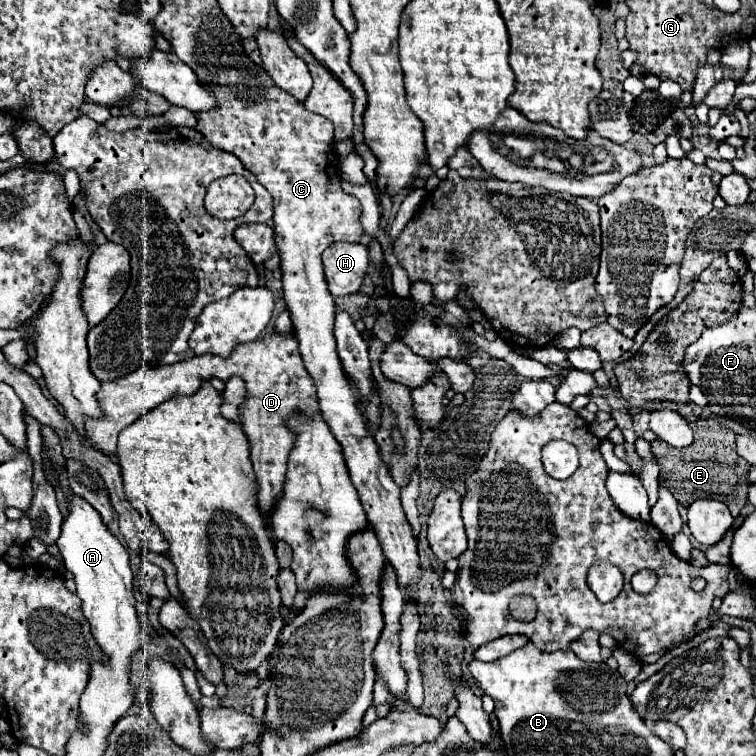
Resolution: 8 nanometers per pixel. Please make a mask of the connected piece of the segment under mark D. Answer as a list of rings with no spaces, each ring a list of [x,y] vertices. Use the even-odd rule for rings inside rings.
[[[267,335],[263,339],[257,339],[257,343],[245,343],[245,347],[237,347],[237,351],[233,351],[233,359],[217,359],[217,355],[203,355],[173,365],[139,367],[131,375],[125,375],[115,381],[105,381],[97,391],[97,401],[103,415],[85,417],[85,437],[99,451],[115,455],[119,431],[131,425],[139,415],[157,407],[165,399],[171,399],[175,393],[185,395],[197,391],[203,379],[217,377],[226,382],[232,376],[241,377],[247,385],[247,397],[239,407],[239,419],[251,445],[251,463],[257,481],[257,505],[261,515],[269,519],[273,511],[271,505],[279,499],[279,493],[283,491],[287,475],[287,457],[295,447],[297,439],[297,435],[289,431],[285,421],[291,413],[319,413],[315,383],[303,367],[297,339],[293,335]]]

